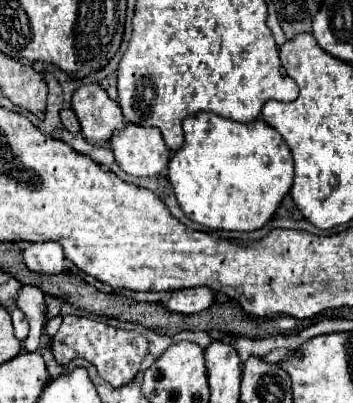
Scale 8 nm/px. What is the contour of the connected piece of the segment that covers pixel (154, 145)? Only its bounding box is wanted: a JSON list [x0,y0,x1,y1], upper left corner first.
[112,123,172,177]

